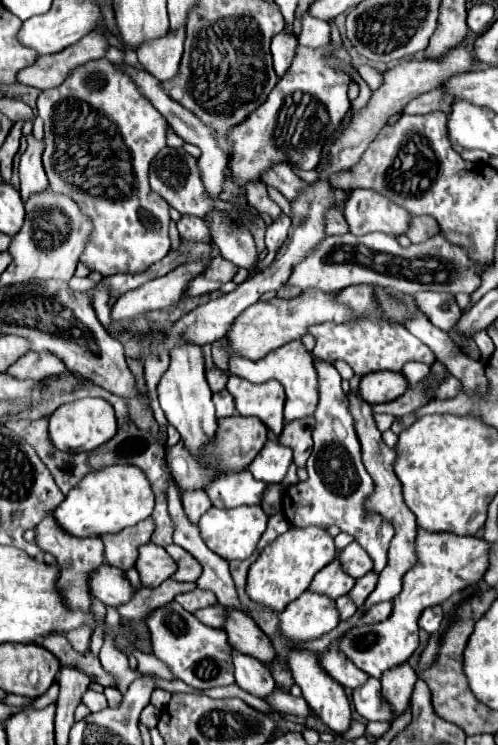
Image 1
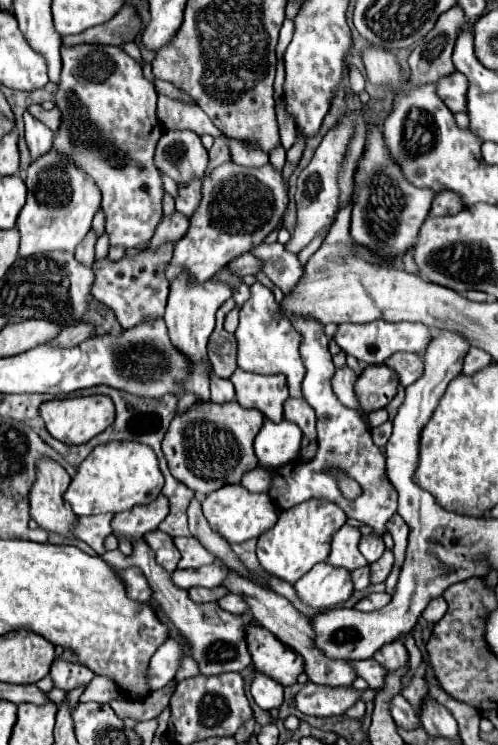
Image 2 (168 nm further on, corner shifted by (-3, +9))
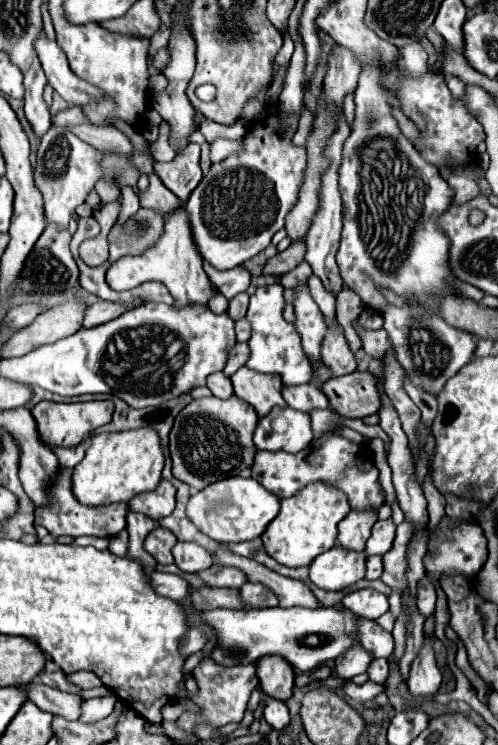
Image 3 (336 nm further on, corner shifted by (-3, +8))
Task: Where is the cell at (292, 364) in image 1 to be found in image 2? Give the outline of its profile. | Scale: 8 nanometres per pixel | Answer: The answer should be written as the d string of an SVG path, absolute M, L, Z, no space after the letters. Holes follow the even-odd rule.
M261 283L251 285L251 299L241 307L241 317L235 337L239 343L239 353L237 353L237 363L243 371L251 373L263 373L263 375L273 375L273 373L283 373L287 377L289 393L291 397L301 397L301 381L305 375L305 365L299 355L299 333L293 329L283 315L277 313L277 301L271 293Z

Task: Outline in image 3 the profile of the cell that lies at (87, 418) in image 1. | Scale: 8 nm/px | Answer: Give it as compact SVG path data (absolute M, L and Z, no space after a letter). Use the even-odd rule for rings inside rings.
M103 400L103 402L79 402L79 404L57 404L57 402L39 402L33 410L33 418L37 420L37 430L43 438L45 444L55 444L55 446L67 446L75 448L89 432L95 428L107 424L113 414L113 402Z

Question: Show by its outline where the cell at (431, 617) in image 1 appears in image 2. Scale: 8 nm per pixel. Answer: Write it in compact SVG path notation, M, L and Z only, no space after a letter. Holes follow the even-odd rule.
M443 597L439 599L431 599L431 603L423 609L423 619L427 619L429 623L437 623L447 611L447 603Z

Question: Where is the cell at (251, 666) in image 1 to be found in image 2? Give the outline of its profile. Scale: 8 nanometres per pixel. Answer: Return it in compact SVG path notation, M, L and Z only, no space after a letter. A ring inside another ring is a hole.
M255 671L255 675L253 675L251 695L253 695L255 703L265 711L279 709L283 703L283 687L259 671Z

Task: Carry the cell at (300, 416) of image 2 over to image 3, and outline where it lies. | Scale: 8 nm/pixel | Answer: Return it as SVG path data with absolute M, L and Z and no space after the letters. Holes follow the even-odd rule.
M301 384L301 386L287 386L283 388L283 398L289 408L301 410L305 414L311 414L315 408L329 408L327 396L313 384Z

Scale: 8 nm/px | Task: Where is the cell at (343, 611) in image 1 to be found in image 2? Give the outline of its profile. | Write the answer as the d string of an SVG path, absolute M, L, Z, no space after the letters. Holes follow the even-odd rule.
M365 565L365 567L359 567L359 569L355 569L353 571L353 585L355 585L355 589L357 591L363 591L363 589L367 589L369 587L369 565Z

